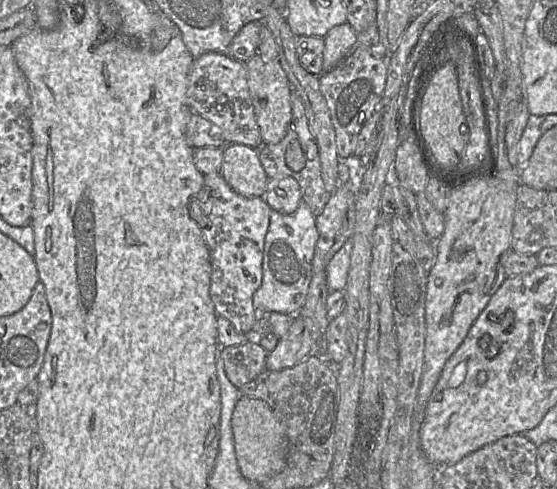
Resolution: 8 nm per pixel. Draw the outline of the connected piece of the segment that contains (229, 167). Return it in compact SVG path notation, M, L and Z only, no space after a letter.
M230 143L223 148L221 175L239 195L264 197L268 177L256 148Z

